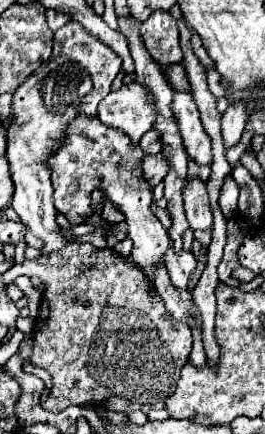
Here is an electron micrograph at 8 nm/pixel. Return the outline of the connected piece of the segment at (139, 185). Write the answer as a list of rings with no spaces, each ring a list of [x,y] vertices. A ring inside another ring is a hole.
[[[79,115],[69,125],[69,139],[65,141],[65,147],[57,155],[53,155],[53,159],[49,159],[49,165],[55,189],[55,209],[63,213],[73,225],[79,225],[85,221],[85,217],[89,217],[89,195],[95,189],[103,189],[107,199],[123,211],[129,225],[129,239],[133,241],[131,257],[143,269],[151,291],[155,291],[151,277],[159,267],[165,267],[163,257],[171,245],[171,239],[151,211],[153,193],[141,175],[141,159],[143,151],[139,149],[139,145],[131,145],[123,131],[105,127],[99,119],[85,119],[85,115]]]

